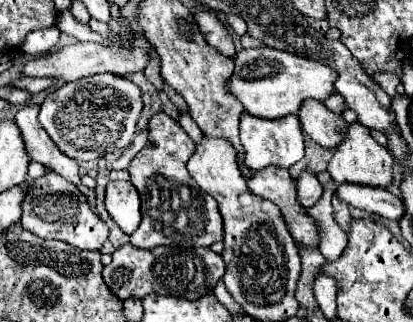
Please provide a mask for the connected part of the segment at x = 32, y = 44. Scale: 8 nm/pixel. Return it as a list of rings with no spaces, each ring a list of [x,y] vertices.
[[[56,25],[52,27],[44,27],[44,29],[36,29],[36,31],[30,31],[26,41],[22,43],[22,51],[24,53],[30,53],[30,55],[42,55],[42,53],[48,53],[56,47],[60,38],[60,31]]]

